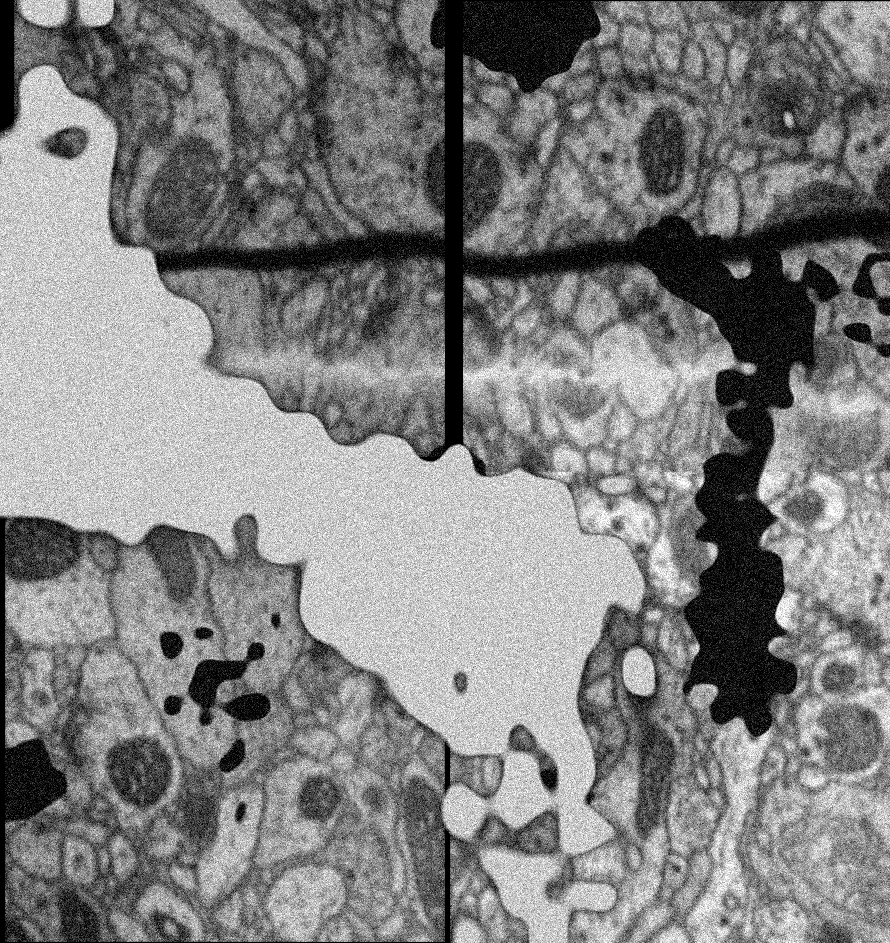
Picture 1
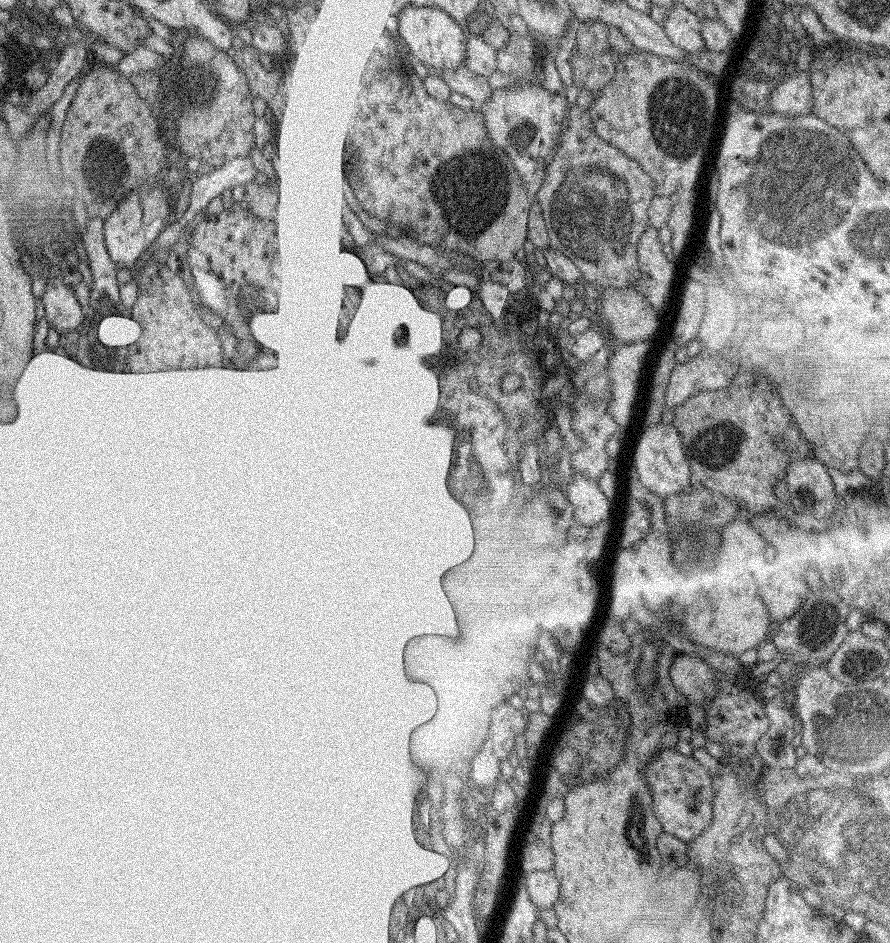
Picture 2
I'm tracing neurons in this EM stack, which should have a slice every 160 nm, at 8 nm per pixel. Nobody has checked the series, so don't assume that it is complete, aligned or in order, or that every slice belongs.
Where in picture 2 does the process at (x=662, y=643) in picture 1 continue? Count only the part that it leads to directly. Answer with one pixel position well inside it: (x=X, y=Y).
(x=693, y=676)

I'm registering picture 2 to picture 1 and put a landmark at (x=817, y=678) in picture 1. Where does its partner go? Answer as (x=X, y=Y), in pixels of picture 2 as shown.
(x=830, y=669)

